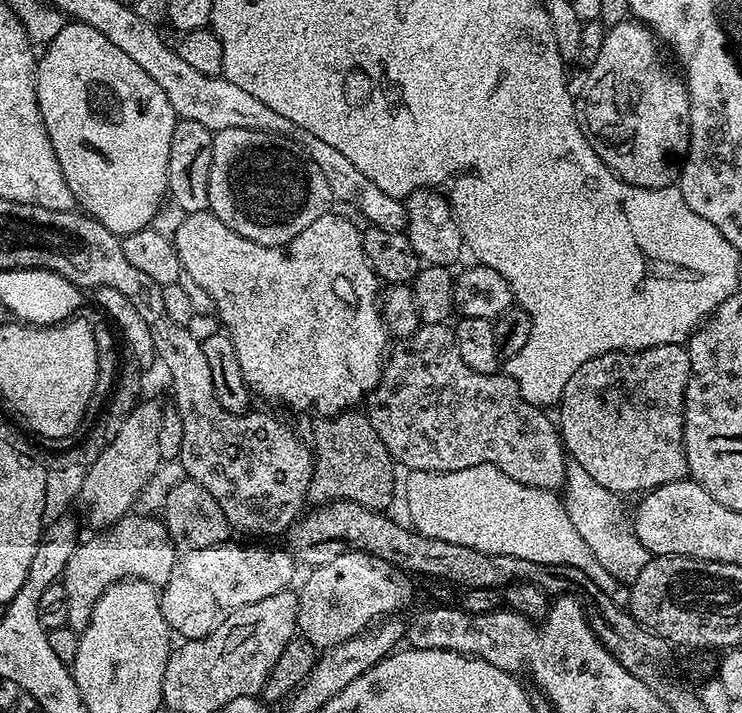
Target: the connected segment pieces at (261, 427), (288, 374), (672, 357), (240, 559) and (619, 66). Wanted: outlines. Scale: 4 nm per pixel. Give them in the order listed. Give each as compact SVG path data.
M73 210L68 212L68 224L80 224L79 241L87 248L92 248L92 260L96 260L96 264L92 264L92 268L96 268L96 276L92 276L92 281L99 287L110 287L124 294L138 308L143 321L153 334L156 359L160 364L164 363L164 368L172 379L172 392L176 395L174 409L182 420L183 439L178 464L188 471L185 472L187 479L198 482L203 488L210 490L210 494L214 494L214 502L222 506L233 529L241 528L242 531L253 532L256 536L262 535L263 532L269 532L272 536L278 535L279 532L280 535L285 533L296 522L298 513L308 500L308 487L314 463L313 453L309 449L307 452L296 441L295 434L279 424L274 417L255 410L237 414L221 406L214 394L210 362L206 362L203 343L190 334L188 325L176 324L174 318L166 314L166 306L162 302L162 285L135 269L127 261L126 254L122 254L121 237L102 226L93 216Z
M211 210L187 213L174 237L183 275L189 276L195 287L201 288L212 297L215 304L215 315L223 331L227 332L234 342L234 354L238 354L238 366L242 366L242 378L246 378L249 389L255 395L257 392L258 395L274 400L278 404L285 404L286 407L293 408L296 412L308 412L313 408L314 411L320 412L316 414L321 417L335 416L338 412L355 409L359 405L356 403L359 400L361 403L375 388L380 381L382 365L386 359L386 349L389 347L388 336L390 337L389 329L381 313L381 305L378 303L378 294L376 298L376 291L382 288L382 281L376 275L371 260L364 252L364 238L361 229L356 229L344 216L332 215L325 214L322 218L318 218L318 222L310 222L310 226L306 226L306 230L298 234L298 238L294 238L283 248L264 248L252 240L242 238L234 230L226 227Z
M659 344L649 348L607 352L601 356L591 356L590 362L584 363L582 366L578 366L578 370L574 370L574 378L570 378L570 382L566 382L564 394L558 401L558 409L560 408L558 431L571 459L580 464L598 482L598 486L606 486L606 490L610 490L614 494L621 494L620 492L647 494L653 488L660 488L663 484L685 479L689 475L689 471L684 449L684 395L688 389L688 379L691 373L690 354L684 344Z
M225 542L218 547L191 549L183 553L170 572L170 578L161 587L159 602L163 617L170 629L176 632L179 629L178 632L183 639L200 640L216 629L234 609L272 597L291 587L296 561L290 552L282 548L268 552L262 548L238 546L232 543Z
M627 18L621 24L616 24L604 36L604 45L600 48L600 53L596 56L596 61L592 64L592 69L588 72L588 77L584 80L584 89L578 92L578 96L584 99L578 108L578 119L580 128L584 132L584 137L590 142L590 146L596 151L596 156L602 158L605 169L620 176L627 184L633 184L639 188L666 188L677 183L680 175L680 165L688 150L688 85L684 83L679 75L676 76L668 69L668 64L664 61L665 53L658 43L651 30L635 19Z

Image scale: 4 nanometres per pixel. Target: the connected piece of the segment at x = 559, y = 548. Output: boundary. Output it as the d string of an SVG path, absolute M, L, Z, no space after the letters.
M490 463L443 473L409 471L407 475L406 502L415 531L483 553L510 554L551 568L566 565L570 570L582 570L612 602L627 605L629 587L594 558L557 493L522 484Z

